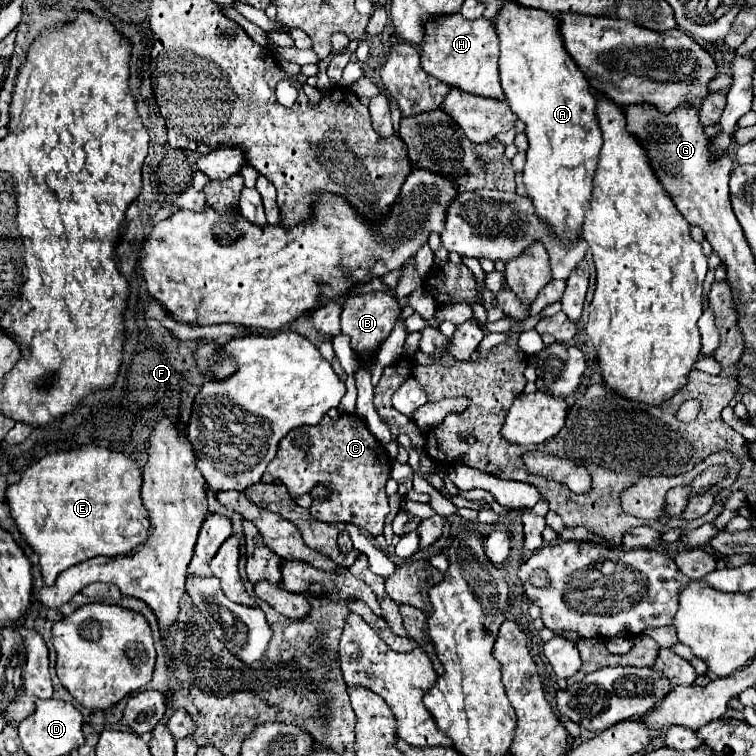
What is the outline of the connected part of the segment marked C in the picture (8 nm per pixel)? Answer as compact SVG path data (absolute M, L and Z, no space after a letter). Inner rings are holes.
M325 414L317 426L295 428L281 440L277 458L269 462L267 472L285 484L291 498L309 494L319 482L333 488L327 500L313 500L313 508L309 510L313 518L323 522L353 522L371 536L383 534L389 514L385 482L391 476L391 460L385 446L357 414L341 414L335 420Z

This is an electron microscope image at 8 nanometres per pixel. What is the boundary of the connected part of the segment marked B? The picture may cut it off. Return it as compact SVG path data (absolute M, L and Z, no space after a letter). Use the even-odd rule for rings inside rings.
M365 292L365 294L353 294L345 300L343 312L341 312L341 332L351 338L351 348L361 364L369 364L383 340L389 336L395 318L399 316L399 304L393 296L387 292Z

